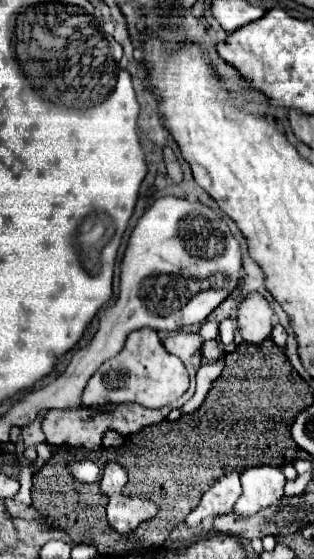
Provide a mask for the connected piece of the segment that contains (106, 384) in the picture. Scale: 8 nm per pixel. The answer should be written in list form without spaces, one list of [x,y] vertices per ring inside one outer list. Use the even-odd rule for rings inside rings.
[[[140,328],[126,336],[118,356],[106,360],[88,380],[82,392],[82,406],[102,406],[118,402],[138,402],[146,408],[162,408],[188,390],[188,372],[176,356],[166,352],[156,330]]]

